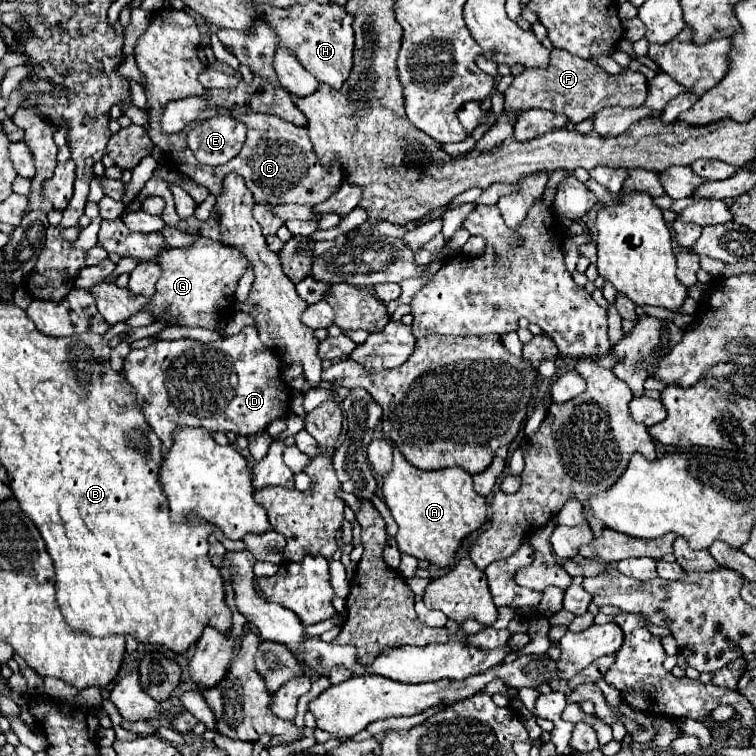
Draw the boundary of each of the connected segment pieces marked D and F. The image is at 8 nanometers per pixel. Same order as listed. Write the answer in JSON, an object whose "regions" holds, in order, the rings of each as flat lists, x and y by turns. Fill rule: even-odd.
{"regions":[[[245,326,239,334,207,344,185,338,171,342,161,340,147,348,135,348,123,360,121,376,135,388,137,402,143,408,149,426,161,438,165,450,171,446,171,434,177,426,199,426,209,432,253,436,263,432,275,418,285,416,291,402,291,388,281,378,281,362,263,346,263,342,259,342,255,326]],[[555,48,551,50,551,60,545,68,527,68,521,76,515,76,505,92,505,110,515,110,517,118,519,110,525,108,547,108,565,114,573,124,579,124,607,106,641,106,645,98,647,78,641,72,627,70,623,74,609,74,593,62]]]}

